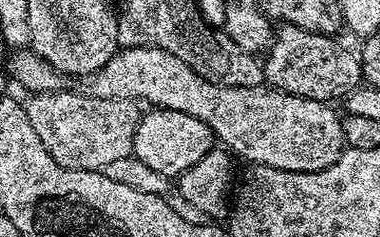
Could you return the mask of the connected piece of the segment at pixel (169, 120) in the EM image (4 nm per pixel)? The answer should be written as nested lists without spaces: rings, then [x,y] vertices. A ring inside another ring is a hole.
[[[153,108],[146,111],[137,123],[133,155],[159,174],[176,178],[195,166],[195,162],[213,151],[214,147],[213,131],[199,118],[170,108]]]

